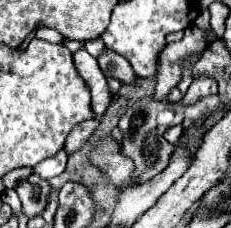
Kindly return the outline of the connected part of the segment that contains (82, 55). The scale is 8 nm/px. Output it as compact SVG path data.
M86 49L76 51L72 55L72 59L74 59L74 65L76 65L76 71L80 71L82 79L86 81L86 85L90 89L90 95L92 95L92 111L100 117L108 109L108 103L112 99L112 93L108 89L106 77L100 71L98 61Z

